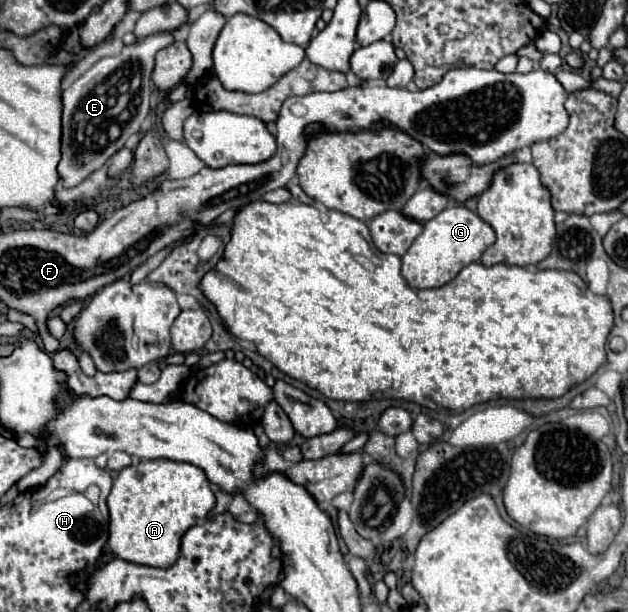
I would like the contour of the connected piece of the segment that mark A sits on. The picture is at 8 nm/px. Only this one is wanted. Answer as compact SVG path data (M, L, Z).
M166 458L140 460L138 466L126 466L118 474L118 478L114 480L112 492L108 496L108 508L110 508L108 546L118 558L134 562L134 564L156 566L156 568L172 566L178 558L182 534L188 528L192 528L200 518L206 518L206 514L214 508L214 504L216 504L214 492L202 468L188 462L176 462Z

